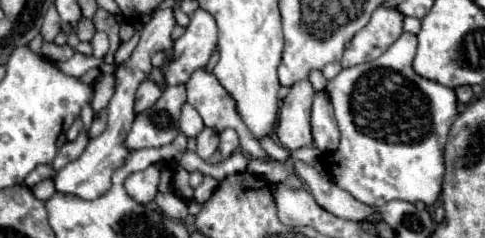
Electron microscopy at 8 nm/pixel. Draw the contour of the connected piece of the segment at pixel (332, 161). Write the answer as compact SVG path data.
M402 33L400 39L390 45L378 59L342 69L334 79L328 81L326 87L342 137L338 149L330 155L324 155L322 163L326 171L336 179L338 187L368 205L380 207L392 199L410 203L422 201L424 205L434 205L440 195L444 175L444 143L452 119L458 115L458 101L454 89L442 87L430 79L422 79L412 69L416 47L416 35Z

